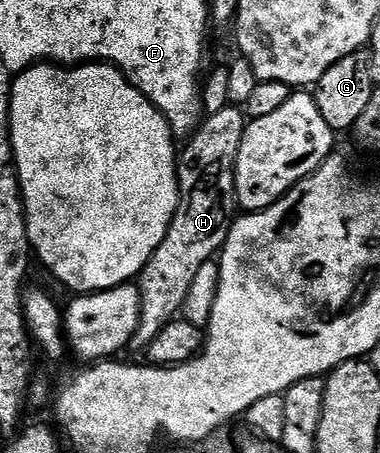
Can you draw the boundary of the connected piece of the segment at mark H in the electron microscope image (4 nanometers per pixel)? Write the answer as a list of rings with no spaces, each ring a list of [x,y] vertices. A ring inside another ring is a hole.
[[[228,107],[210,114],[200,125],[198,131],[193,134],[190,141],[182,146],[181,152],[177,157],[177,168],[179,171],[179,202],[177,203],[177,211],[173,215],[173,219],[169,223],[169,231],[165,235],[165,239],[161,239],[161,247],[157,247],[157,251],[153,251],[153,255],[149,259],[149,263],[145,263],[145,267],[139,272],[137,284],[139,294],[141,295],[141,319],[139,326],[135,332],[134,348],[139,348],[139,351],[146,350],[149,343],[153,343],[153,339],[157,339],[157,335],[161,335],[161,327],[169,327],[169,323],[176,320],[183,312],[183,304],[189,295],[189,287],[193,287],[193,279],[197,276],[197,271],[201,271],[201,266],[205,262],[212,260],[222,250],[223,244],[227,241],[227,236],[231,230],[231,226],[237,220],[237,202],[235,200],[235,164],[237,163],[237,155],[241,147],[241,139],[243,132],[247,130],[248,118],[245,116],[244,110],[239,107]]]

